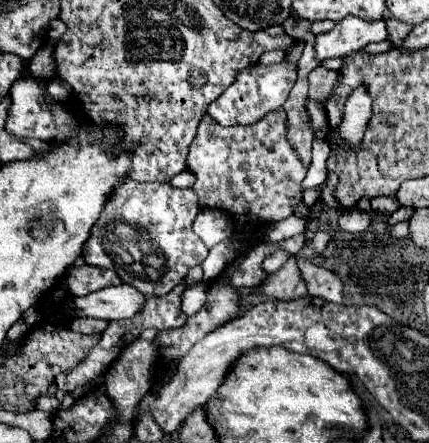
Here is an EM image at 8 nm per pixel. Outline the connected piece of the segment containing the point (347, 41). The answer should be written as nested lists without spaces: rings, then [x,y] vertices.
[[[347,16],[347,20],[335,24],[331,32],[323,32],[315,38],[315,60],[317,64],[337,58],[337,56],[349,56],[357,50],[361,50],[369,42],[381,42],[387,40],[385,22],[367,22],[359,20],[357,16]]]

